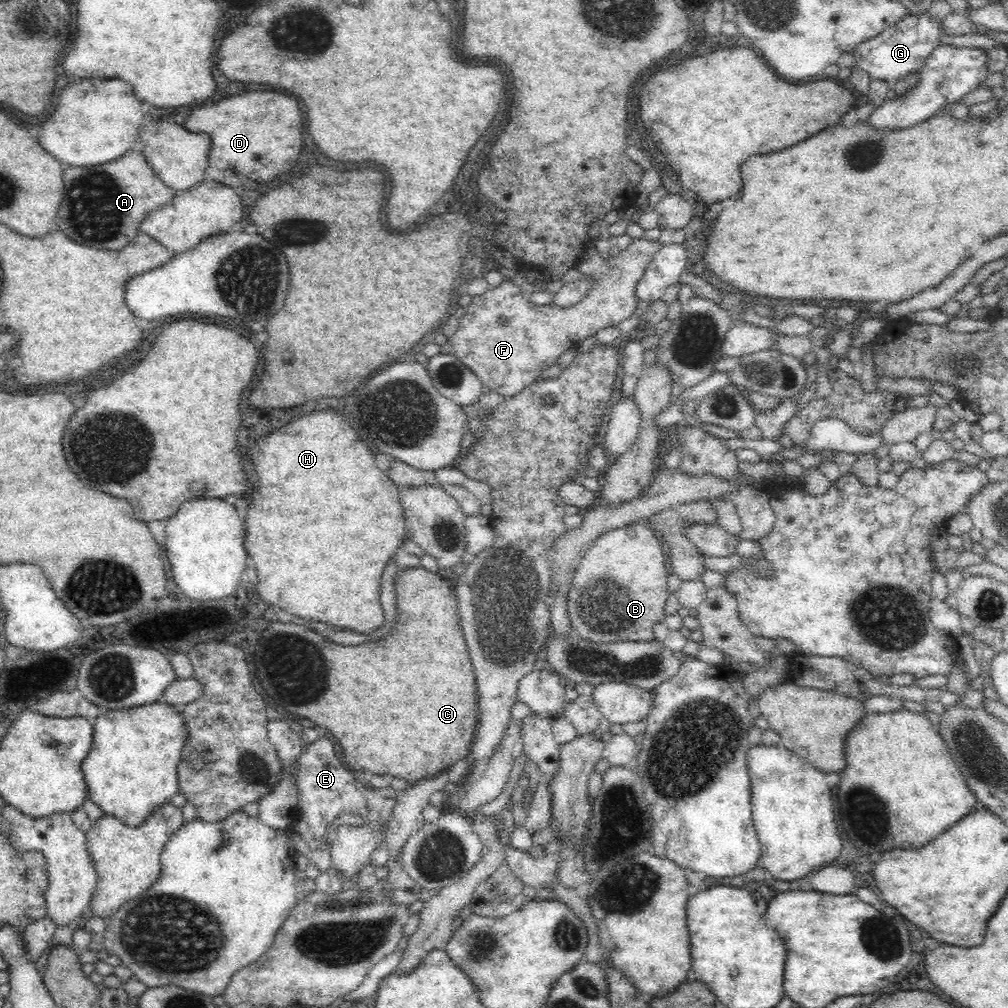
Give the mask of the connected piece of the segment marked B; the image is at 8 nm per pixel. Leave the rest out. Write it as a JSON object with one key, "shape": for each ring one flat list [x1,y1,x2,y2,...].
{"shape":[[647,522,630,523,598,536,578,561,566,589,566,613,574,634,606,644,654,639,652,626,667,617,664,605,669,597,666,582,671,570,666,565,663,545]]}

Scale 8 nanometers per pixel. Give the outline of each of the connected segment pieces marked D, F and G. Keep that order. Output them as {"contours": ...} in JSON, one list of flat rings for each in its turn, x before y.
{"contours":[[[246,92,246,94,242,94,242,96,224,98,224,100,216,102,216,104,208,104,208,106,204,106,204,108,196,108,196,110,186,118,184,128,188,128,188,130,192,132,202,132,212,138,212,150,209,152,210,156,208,156,208,166,205,170,206,178,208,180,225,184,235,193,242,196,242,194,240,194,242,190,254,190,254,188,258,188,258,186,262,186,262,184,266,184,266,182,272,182,272,180,276,180,280,174,288,172,288,170,298,162,300,148,302,148,302,136,300,136,300,134,302,134,302,124,304,124,304,122,302,122,302,112,300,112,300,106,298,106,298,102,296,102,294,98,284,96,284,94,278,94,278,92]],[[644,236,634,238,626,249,619,254,611,255,608,260,600,257,596,248,588,246,580,255,577,267,580,276,588,277,592,284,582,300,563,309,552,304,535,305,527,299,528,290,525,287,515,285,511,279,504,278,498,286,490,286,483,294,471,298,471,303,465,308,466,313,459,318,458,330,449,340,451,352,471,368,483,382,483,386,487,386,490,391,498,393,504,399,517,395,523,388,537,381,541,372,555,363,568,348,577,347,579,342,594,336,598,330,619,325,634,314,639,303,636,285,652,259,658,257,662,245,659,240,648,240]],[[925,1,916,3,915,10,902,16,895,25,858,44,852,52,856,66,866,71,871,79,884,80,890,86,911,73,920,72,927,61,925,58,940,45,946,45,941,41,946,35,941,27,942,19,930,15,926,7]]]}

